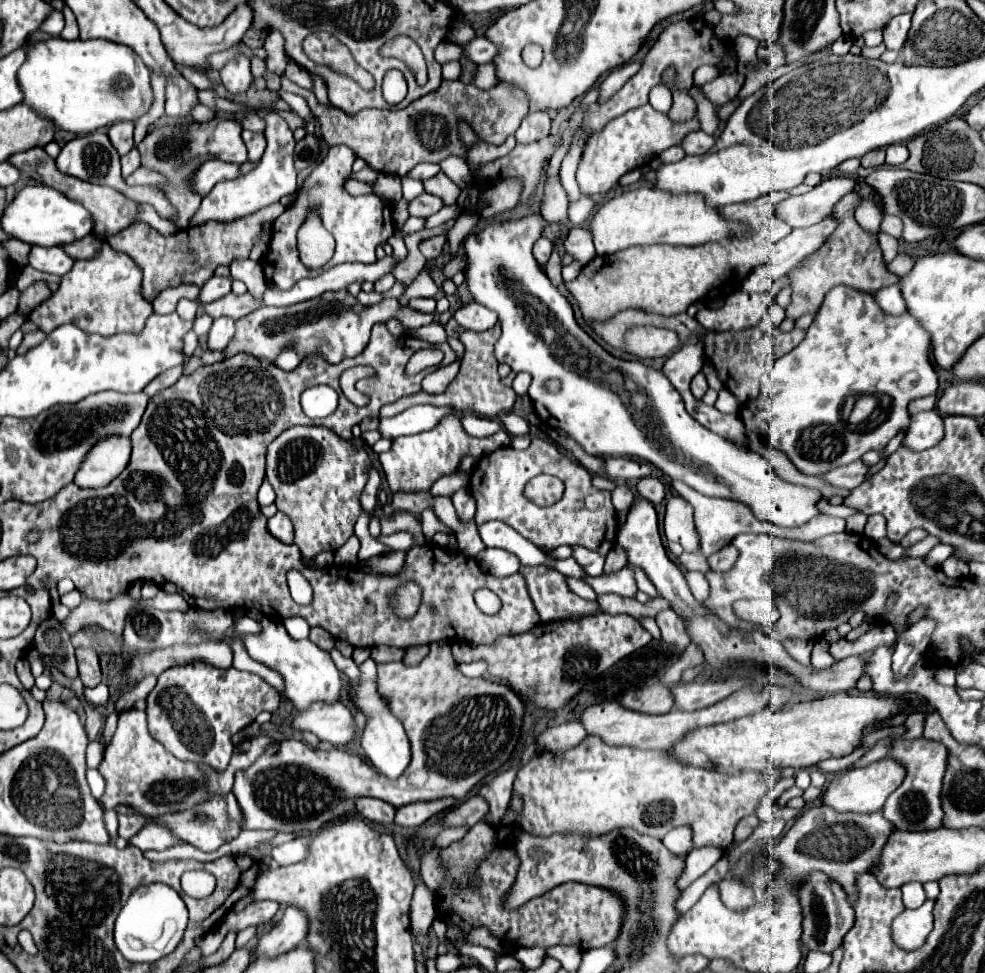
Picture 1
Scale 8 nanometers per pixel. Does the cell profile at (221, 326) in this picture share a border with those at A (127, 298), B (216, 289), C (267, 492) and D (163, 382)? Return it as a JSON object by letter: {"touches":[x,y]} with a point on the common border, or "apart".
{"A":"apart","B":"apart","C":"apart","D":"apart"}

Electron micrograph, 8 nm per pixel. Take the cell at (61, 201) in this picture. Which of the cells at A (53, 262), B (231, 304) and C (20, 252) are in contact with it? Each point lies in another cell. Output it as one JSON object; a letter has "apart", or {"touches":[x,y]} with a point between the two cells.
{"A":{"touches":[47,246]},"B":"apart","C":{"touches":[22,241]}}

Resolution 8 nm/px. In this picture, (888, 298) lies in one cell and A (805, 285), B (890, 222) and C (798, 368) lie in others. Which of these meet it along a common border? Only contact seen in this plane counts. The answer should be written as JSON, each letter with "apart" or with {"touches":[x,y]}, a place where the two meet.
{"A":{"touches":[886,286]},"B":"apart","C":{"touches":[885,311]}}

